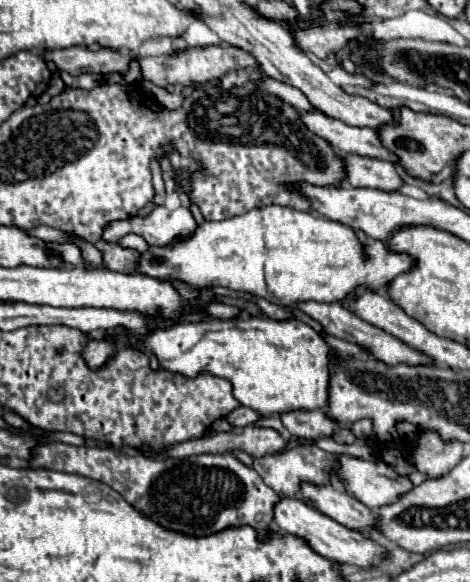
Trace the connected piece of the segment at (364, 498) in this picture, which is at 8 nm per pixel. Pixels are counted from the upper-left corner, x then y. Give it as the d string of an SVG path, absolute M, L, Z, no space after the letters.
M335 454L331 476L341 482L341 486L355 496L359 502L363 502L367 508L377 510L379 504L391 504L391 500L397 500L403 492L411 490L413 484L407 478L399 478L391 466L387 466L383 460L363 460L349 454Z

